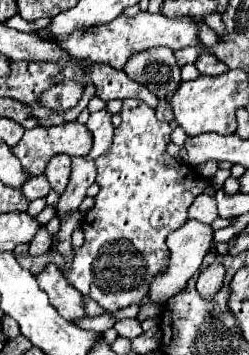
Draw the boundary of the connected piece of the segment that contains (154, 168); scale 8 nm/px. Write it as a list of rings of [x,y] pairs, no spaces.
[[[128,98],[124,100],[120,114],[122,124],[114,130],[114,142],[110,150],[96,158],[96,184],[100,186],[100,192],[94,198],[94,208],[84,216],[84,246],[74,250],[74,262],[70,268],[64,268],[64,262],[60,262],[68,282],[84,296],[96,300],[108,312],[126,308],[130,304],[140,304],[144,298],[148,298],[152,280],[166,270],[170,258],[166,236],[188,220],[190,204],[198,194],[204,192],[206,186],[206,180],[200,178],[192,166],[168,156],[166,144],[170,142],[172,128],[166,122],[160,122],[148,104]]]

